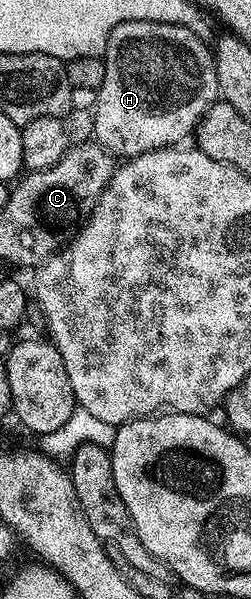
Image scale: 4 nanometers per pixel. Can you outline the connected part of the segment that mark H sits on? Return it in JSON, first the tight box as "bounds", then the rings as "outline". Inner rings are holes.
{"bounds":[92,21,219,157],"outline":[[[127,21],[120,23],[109,35],[109,40],[105,46],[104,61],[106,73],[103,83],[97,92],[97,103],[92,107],[93,112],[93,139],[100,143],[110,155],[114,157],[132,157],[142,155],[148,151],[154,151],[160,147],[175,147],[186,142],[185,139],[194,134],[197,123],[207,113],[209,106],[219,99],[219,88],[217,85],[217,74],[213,64],[213,52],[210,44],[206,40],[195,37],[191,29],[183,29],[179,25],[167,25],[166,23],[156,23],[155,21]]]}

